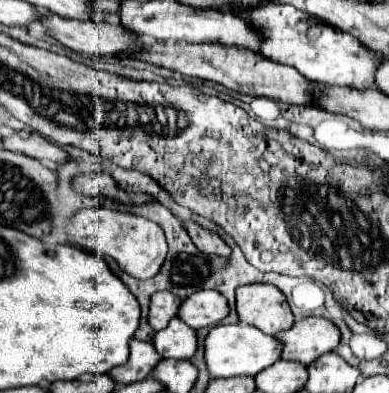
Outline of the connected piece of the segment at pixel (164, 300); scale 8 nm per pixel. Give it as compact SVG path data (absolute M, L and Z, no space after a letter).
M170 292L152 294L150 310L148 310L148 324L154 330L162 330L162 326L166 328L166 324L176 316L176 312L178 312L178 302L174 306L174 294Z

